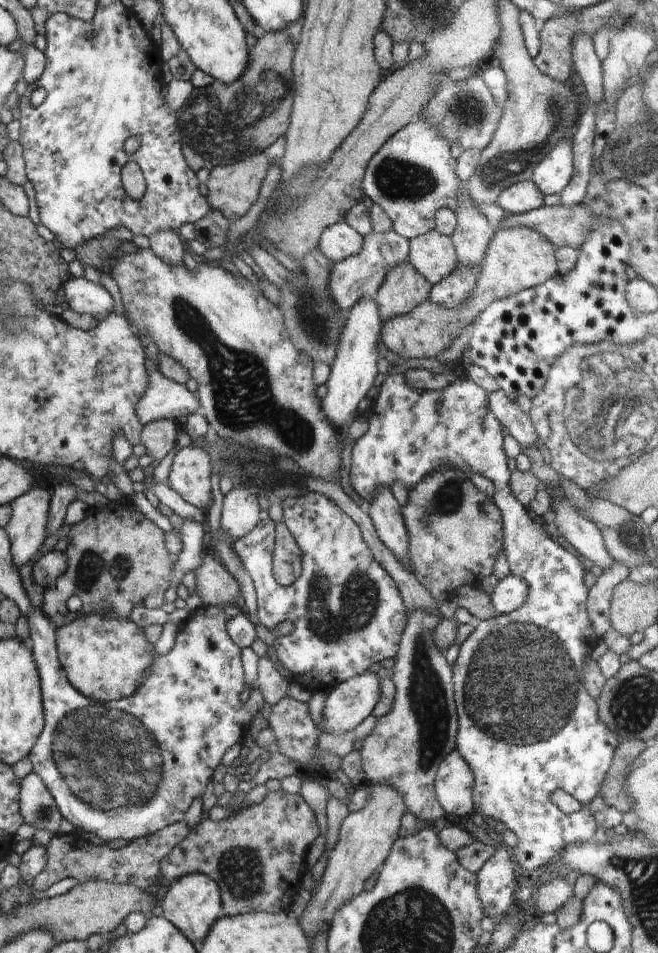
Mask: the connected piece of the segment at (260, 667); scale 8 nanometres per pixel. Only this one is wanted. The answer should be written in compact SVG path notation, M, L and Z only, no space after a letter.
M268 655L258 659L256 682L265 702L272 707L278 704L280 699L288 696L286 693L289 688L288 681L282 677Z

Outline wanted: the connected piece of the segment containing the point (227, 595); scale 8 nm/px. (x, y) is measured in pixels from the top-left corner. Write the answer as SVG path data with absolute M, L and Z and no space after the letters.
M208 551L195 571L196 593L200 596L203 606L220 606L240 604L240 585L221 560Z

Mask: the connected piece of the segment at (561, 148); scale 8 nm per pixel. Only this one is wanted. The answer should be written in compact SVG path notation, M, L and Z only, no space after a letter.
M571 136L562 138L532 170L531 180L543 195L561 193L574 174Z

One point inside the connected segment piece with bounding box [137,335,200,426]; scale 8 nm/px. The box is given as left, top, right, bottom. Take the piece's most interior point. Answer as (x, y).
(164, 399)

